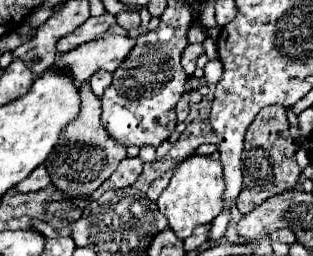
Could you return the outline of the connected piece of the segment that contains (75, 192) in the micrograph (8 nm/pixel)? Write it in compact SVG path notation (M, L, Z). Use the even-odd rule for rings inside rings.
M83 84L79 88L79 92L81 92L81 112L79 112L77 120L71 122L65 128L65 132L61 134L57 146L45 160L45 168L53 180L53 186L71 198L79 198L77 202L79 202L79 206L83 206L87 202L85 198L91 196L113 174L113 170L127 156L127 152L125 152L125 146L117 144L105 132L105 126L99 120L101 100L91 92L89 84Z

